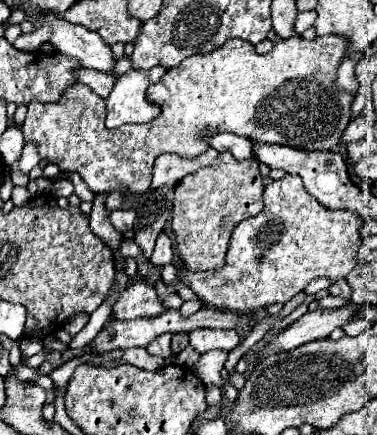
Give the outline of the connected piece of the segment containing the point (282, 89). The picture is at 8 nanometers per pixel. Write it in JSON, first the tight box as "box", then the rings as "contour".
{"box":[22,35,354,195],"contour":[[[324,35],[324,37],[316,37],[316,39],[312,39],[312,41],[306,41],[306,39],[302,39],[302,37],[290,37],[288,41],[278,41],[268,53],[258,55],[258,53],[254,51],[254,45],[252,45],[252,43],[248,43],[248,41],[244,41],[244,39],[230,39],[230,41],[226,41],[226,43],[224,43],[220,49],[216,49],[216,51],[202,53],[202,55],[192,55],[192,57],[188,57],[186,61],[182,61],[178,67],[168,69],[168,71],[164,73],[164,77],[148,89],[146,95],[150,97],[152,103],[160,105],[162,113],[160,113],[154,121],[150,121],[150,123],[146,123],[146,125],[122,125],[122,127],[118,127],[118,129],[106,129],[106,125],[104,125],[104,117],[106,117],[104,99],[102,99],[100,95],[96,95],[88,85],[84,85],[84,83],[74,83],[74,85],[70,85],[70,89],[66,89],[66,91],[60,95],[60,99],[54,101],[54,103],[36,103],[36,101],[34,101],[32,105],[28,105],[28,113],[26,113],[26,119],[24,119],[24,123],[22,123],[22,133],[24,133],[24,139],[26,139],[28,143],[34,143],[34,145],[38,147],[38,155],[40,155],[42,159],[46,159],[48,163],[58,165],[62,171],[74,171],[74,173],[78,173],[92,193],[114,193],[114,191],[116,191],[116,193],[124,193],[124,195],[126,195],[126,193],[144,193],[144,191],[148,191],[148,187],[150,187],[150,177],[152,177],[152,165],[154,165],[154,161],[156,161],[158,155],[162,155],[162,153],[174,153],[174,155],[180,155],[180,157],[198,157],[200,153],[204,153],[206,149],[210,149],[208,139],[204,139],[204,131],[208,131],[208,133],[224,133],[224,131],[228,131],[228,133],[234,133],[234,135],[248,137],[248,139],[252,139],[252,141],[256,141],[256,143],[288,145],[288,147],[306,149],[306,151],[332,151],[332,149],[336,149],[336,147],[340,145],[340,141],[342,141],[342,133],[344,133],[344,129],[346,129],[346,125],[348,125],[348,121],[350,121],[350,105],[352,105],[352,101],[354,101],[354,97],[352,97],[350,93],[340,91],[340,89],[336,87],[336,83],[334,83],[334,81],[336,81],[336,67],[340,65],[346,49],[348,49],[348,43],[344,41],[344,37],[338,37],[338,35]]]}

